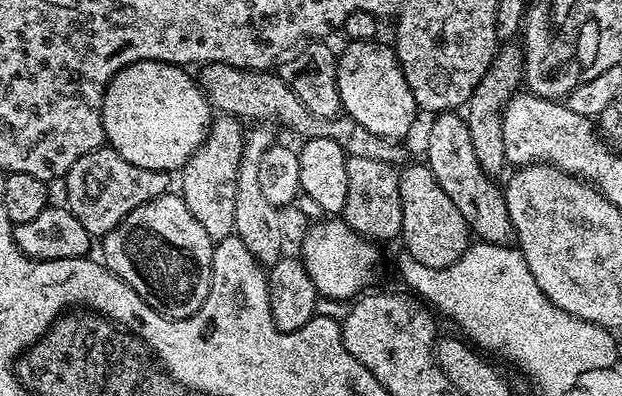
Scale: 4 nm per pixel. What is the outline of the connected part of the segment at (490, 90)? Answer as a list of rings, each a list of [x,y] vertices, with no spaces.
[[[507,42],[496,51],[489,70],[485,70],[485,78],[477,82],[473,94],[465,105],[465,119],[469,126],[469,138],[473,141],[473,151],[477,157],[477,166],[492,178],[504,175],[503,168],[508,167],[505,158],[505,140],[501,138],[501,122],[503,111],[516,92],[520,91],[523,78],[523,50],[518,43]]]

